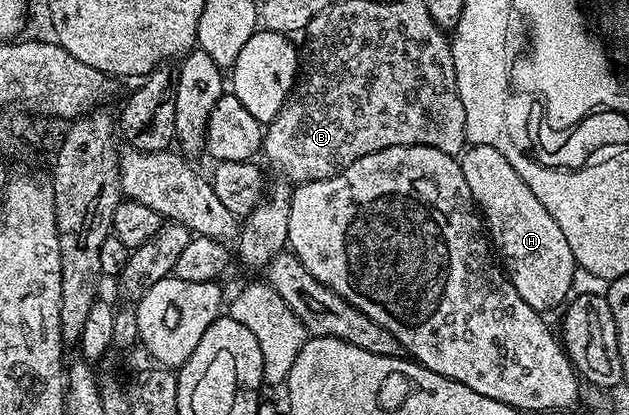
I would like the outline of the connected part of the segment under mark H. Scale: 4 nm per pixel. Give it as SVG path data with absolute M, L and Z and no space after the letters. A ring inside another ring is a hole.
M469 144L459 154L458 160L462 175L466 175L466 187L470 187L470 195L476 200L484 228L495 252L502 258L514 291L518 291L530 307L541 311L559 310L569 300L574 271L578 266L570 251L570 243L566 243L566 235L562 235L550 211L538 203L538 195L522 183L522 175L510 167L502 151Z

